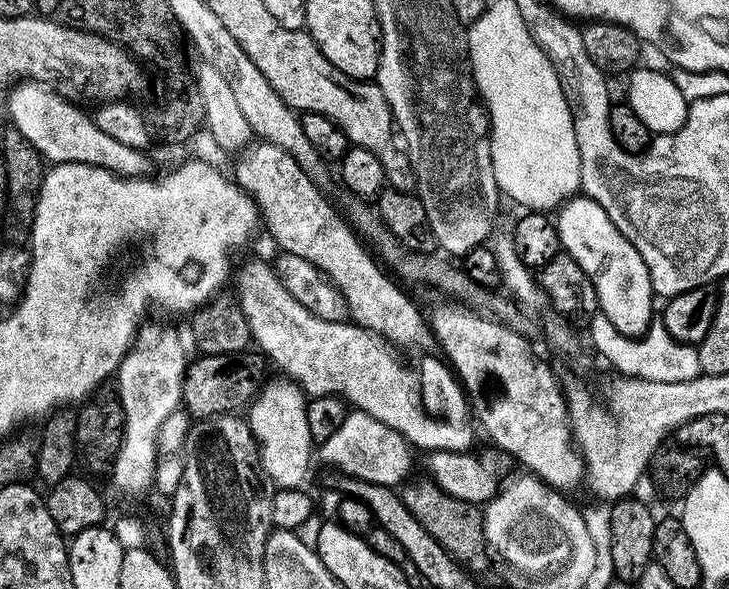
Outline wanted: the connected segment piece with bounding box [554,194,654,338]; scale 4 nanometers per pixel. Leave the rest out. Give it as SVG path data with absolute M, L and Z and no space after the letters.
M577 194L564 201L555 213L556 229L561 249L582 270L586 270L586 278L594 282L594 290L598 294L599 311L603 319L614 322L618 331L633 338L639 338L653 323L652 300L654 293L650 282L650 270L646 262L642 262L642 254L634 250L634 246L610 222L610 214L598 206L589 196Z

